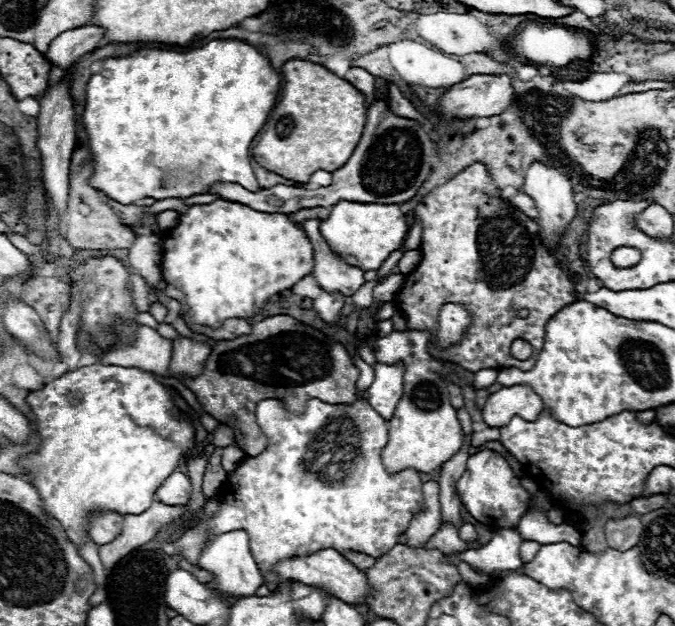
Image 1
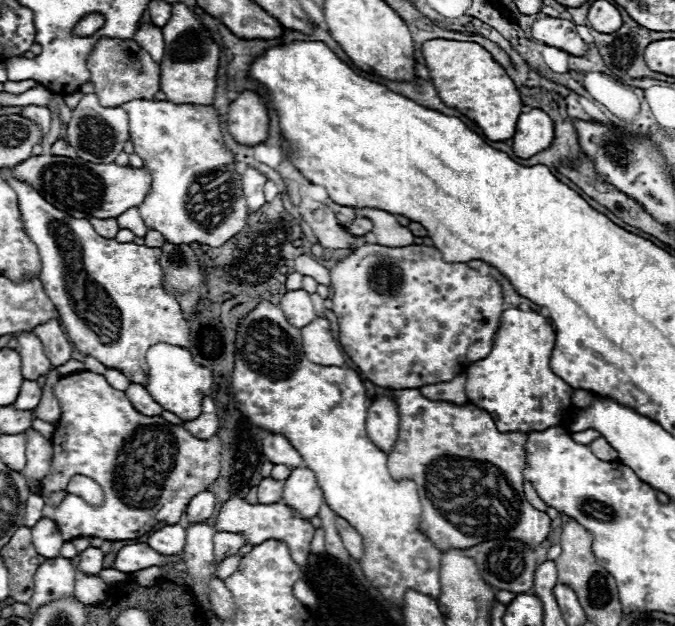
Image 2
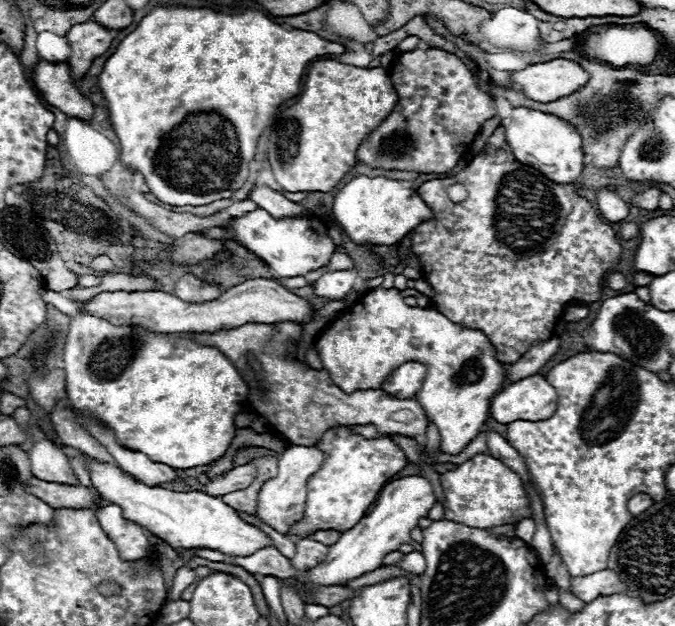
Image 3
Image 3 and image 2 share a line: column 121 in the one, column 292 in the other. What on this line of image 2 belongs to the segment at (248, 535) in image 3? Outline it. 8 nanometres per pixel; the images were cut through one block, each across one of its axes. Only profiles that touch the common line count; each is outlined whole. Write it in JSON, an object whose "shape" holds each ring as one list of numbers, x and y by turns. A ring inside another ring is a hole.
{"shape":[[296,468,290,472,290,476,284,482,282,502,294,508,306,520,318,514,318,508,322,504,322,490,312,470]]}

